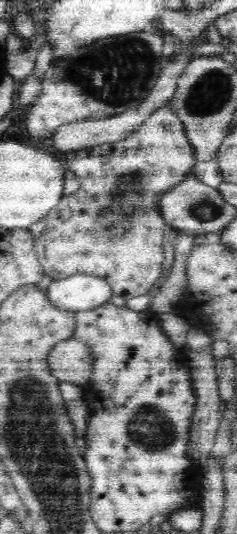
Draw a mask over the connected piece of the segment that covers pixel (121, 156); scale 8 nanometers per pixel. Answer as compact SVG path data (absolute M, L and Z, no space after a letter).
M166 105L165 107L156 109L143 122L143 125L140 125L133 133L122 140L65 152L61 157L65 163L65 167L69 167L78 178L80 187L75 193L65 194L61 198L61 201L43 218L46 226L39 237L34 239L34 250L41 267L44 269L44 273L52 277L53 280L60 280L76 273L88 273L105 278L109 286L111 286L113 296L123 296L127 300L138 296L145 296L151 291L153 284L161 277L161 269L163 269L163 231L165 231L166 223L159 209L159 199L163 193L183 181L184 177L191 173L198 163L195 160L193 146L187 140L183 122L179 119L175 110L169 105Z

